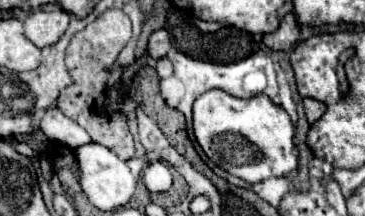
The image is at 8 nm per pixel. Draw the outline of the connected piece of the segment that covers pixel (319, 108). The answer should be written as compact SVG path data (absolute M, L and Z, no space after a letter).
M306 98L306 100L304 100L304 110L306 110L306 118L308 118L310 126L312 126L314 122L318 122L318 120L322 118L326 106L324 106L322 102L314 100L314 98Z

